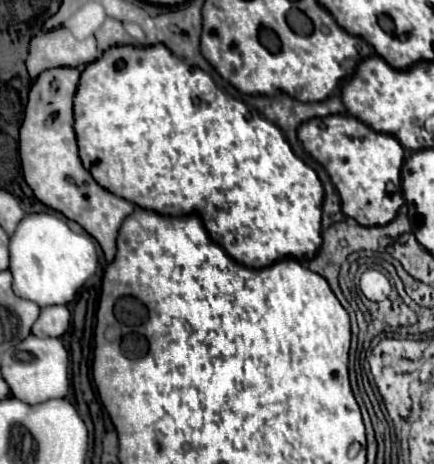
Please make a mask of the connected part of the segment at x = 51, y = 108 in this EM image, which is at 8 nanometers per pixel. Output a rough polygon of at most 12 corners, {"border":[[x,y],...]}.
{"border":[[44,71],[20,131],[28,187],[116,255],[134,205],[94,183],[74,133],[82,71]]}

